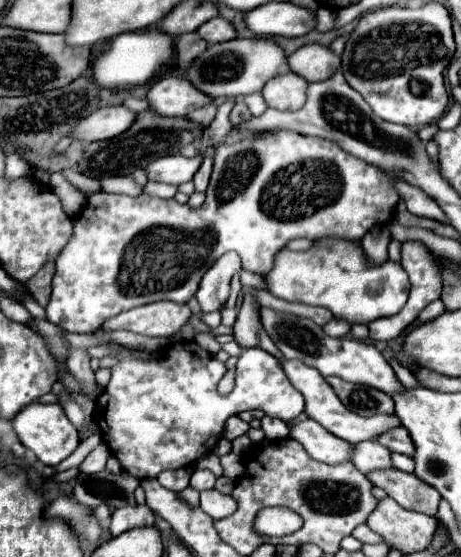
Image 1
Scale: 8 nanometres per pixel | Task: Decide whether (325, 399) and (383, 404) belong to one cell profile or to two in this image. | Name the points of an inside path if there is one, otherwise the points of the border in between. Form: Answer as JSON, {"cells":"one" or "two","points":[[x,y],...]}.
{"cells":"two","points":[[326,378],[326,382],[333,387],[333,391],[341,400],[341,403],[353,413],[361,417],[395,414]]}

